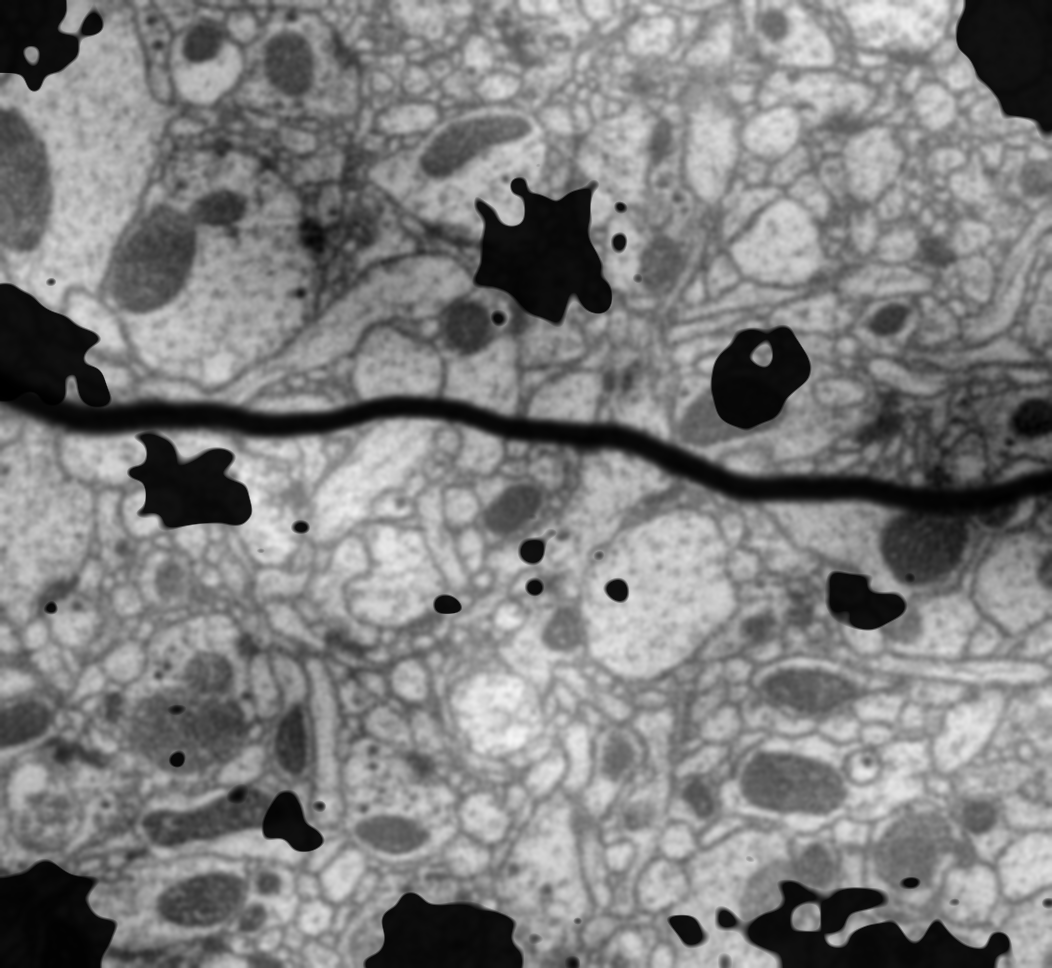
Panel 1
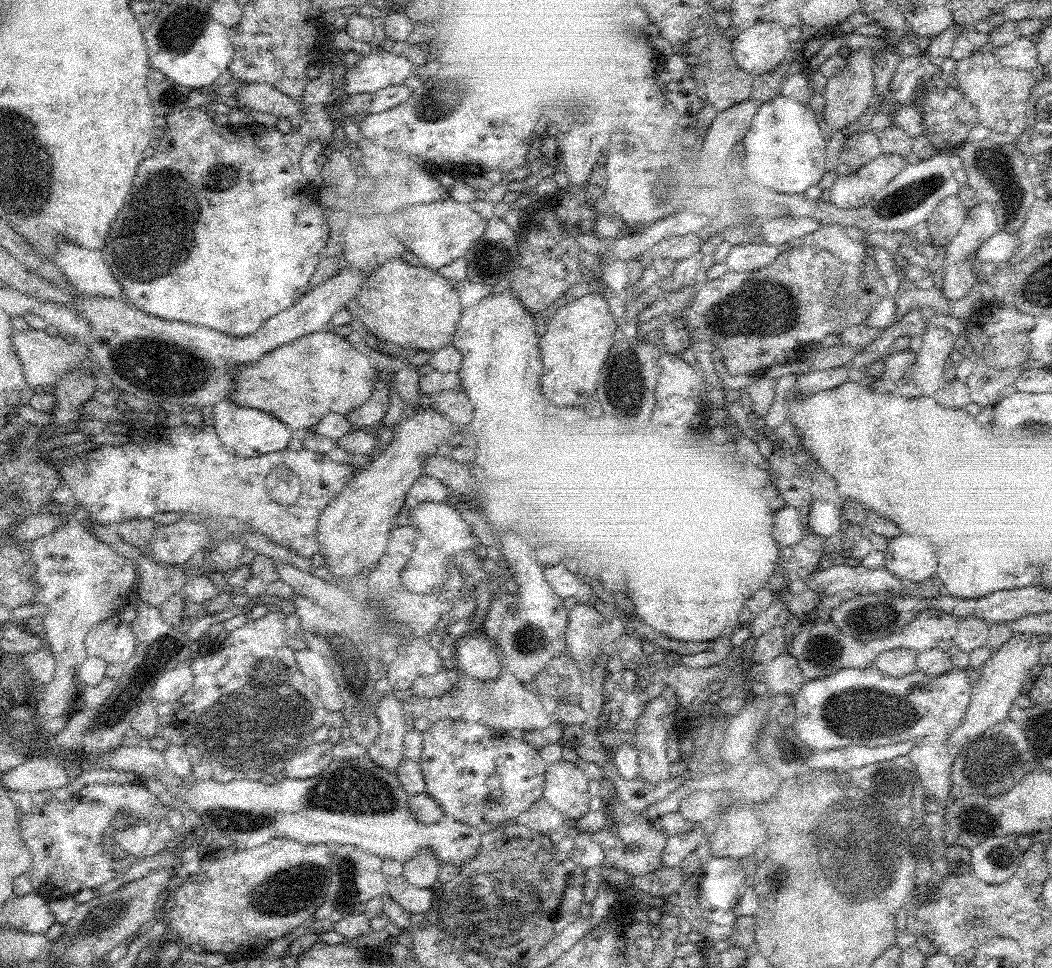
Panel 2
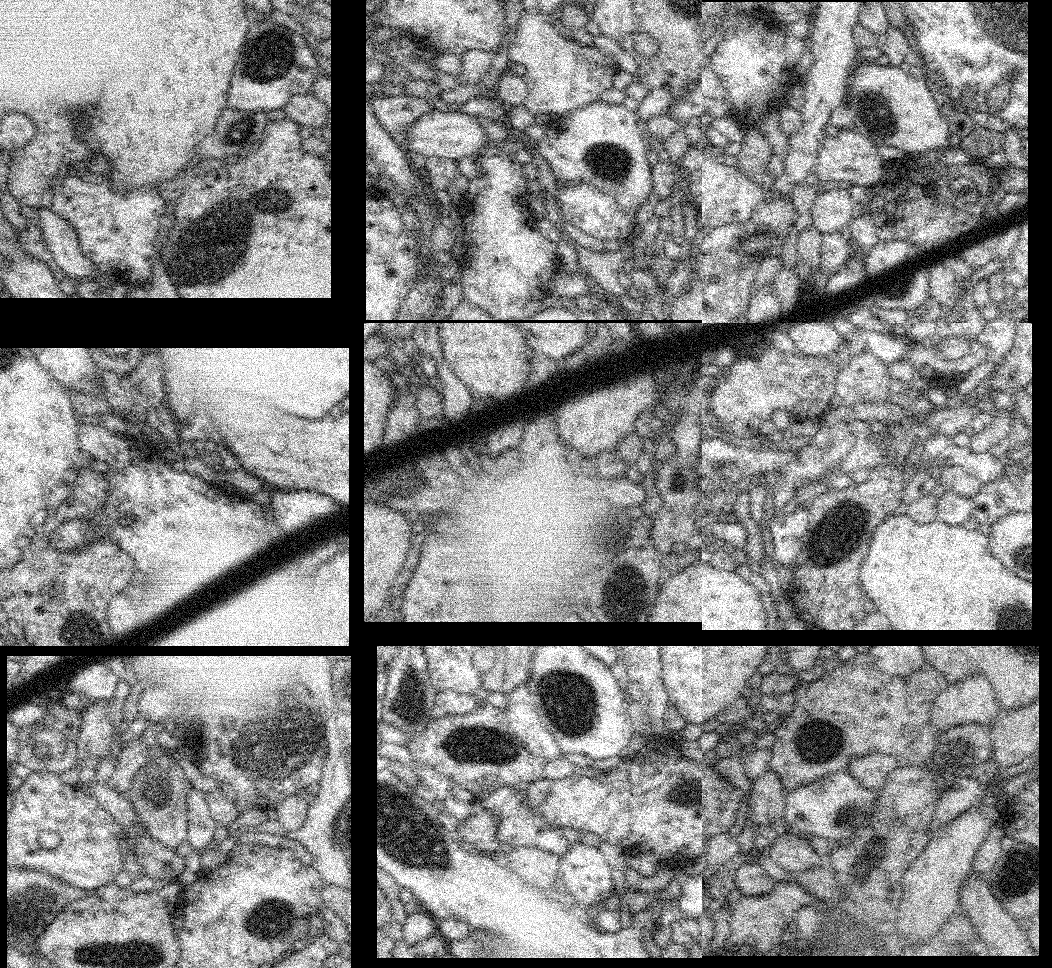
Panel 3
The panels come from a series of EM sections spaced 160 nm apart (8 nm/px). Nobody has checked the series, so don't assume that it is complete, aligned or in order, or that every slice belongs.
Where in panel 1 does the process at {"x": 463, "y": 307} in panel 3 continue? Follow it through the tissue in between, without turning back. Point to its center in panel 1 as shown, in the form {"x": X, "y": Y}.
{"x": 405, "y": 378}

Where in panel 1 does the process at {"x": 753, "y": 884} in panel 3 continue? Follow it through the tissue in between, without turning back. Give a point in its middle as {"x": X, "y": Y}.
{"x": 678, "y": 842}

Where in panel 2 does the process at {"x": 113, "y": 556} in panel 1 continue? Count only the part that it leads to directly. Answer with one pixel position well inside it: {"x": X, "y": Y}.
{"x": 138, "y": 532}

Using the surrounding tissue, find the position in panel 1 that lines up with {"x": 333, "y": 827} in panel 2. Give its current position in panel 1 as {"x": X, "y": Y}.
{"x": 254, "y": 840}

